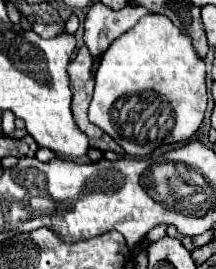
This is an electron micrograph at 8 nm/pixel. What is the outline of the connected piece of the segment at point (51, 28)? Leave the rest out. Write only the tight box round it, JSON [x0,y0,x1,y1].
[32,22,66,39]

